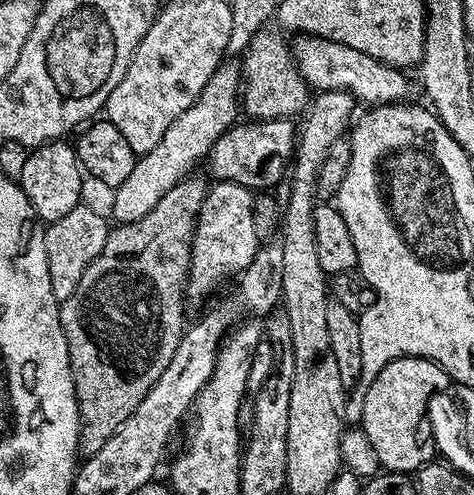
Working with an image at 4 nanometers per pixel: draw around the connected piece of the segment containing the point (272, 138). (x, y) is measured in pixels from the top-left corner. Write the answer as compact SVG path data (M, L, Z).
M289 118L249 120L246 121L246 123L246 126L234 124L226 134L219 136L219 138L215 140L207 155L209 170L214 174L212 177L217 180L243 184L248 190L254 192L272 191L274 187L280 185L286 177L287 171L290 169L295 157L297 139L299 137L298 127L296 125L292 126L292 121L290 121Z

